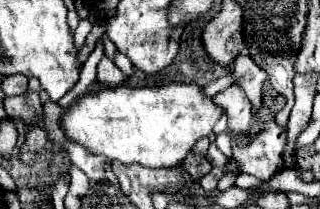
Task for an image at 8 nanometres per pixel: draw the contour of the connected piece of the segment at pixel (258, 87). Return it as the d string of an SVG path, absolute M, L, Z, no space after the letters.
M247 48L233 62L233 76L235 76L235 84L239 84L245 90L245 94L251 100L251 104L261 108L261 102L263 102L263 82L265 82L267 74L265 74L265 70L261 70L249 58L249 50Z

